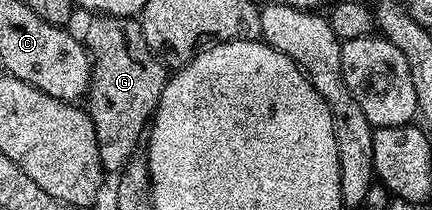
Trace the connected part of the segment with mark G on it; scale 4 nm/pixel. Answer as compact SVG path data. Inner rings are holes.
M96 16L87 25L85 44L92 60L89 112L97 131L97 143L101 151L103 168L108 174L115 175L125 167L127 161L136 156L138 149L135 148L138 145L140 148L141 138L149 122L154 118L155 108L159 105L161 95L167 86L169 69L156 54L152 53L149 43L145 43L145 35L135 17Z

